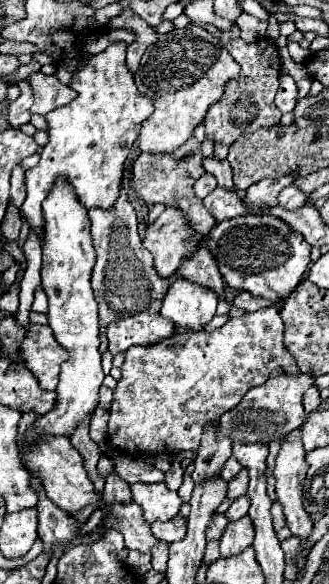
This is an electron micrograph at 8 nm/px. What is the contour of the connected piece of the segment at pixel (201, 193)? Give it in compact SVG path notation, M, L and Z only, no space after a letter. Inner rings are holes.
M203 174L197 182L195 182L195 194L197 194L197 198L205 198L213 188L217 186L217 180L211 176L211 174Z

